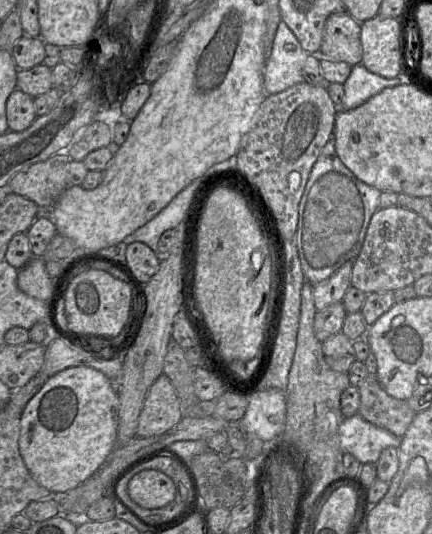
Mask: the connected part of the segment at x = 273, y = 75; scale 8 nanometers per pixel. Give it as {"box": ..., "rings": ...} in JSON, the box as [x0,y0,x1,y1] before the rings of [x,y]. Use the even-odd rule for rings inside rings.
{"box":[265,20,310,95],"rings":[[[281,20],[271,55],[265,64],[266,94],[274,95],[303,82],[303,68],[308,55],[310,54],[302,48],[292,30]]]}

